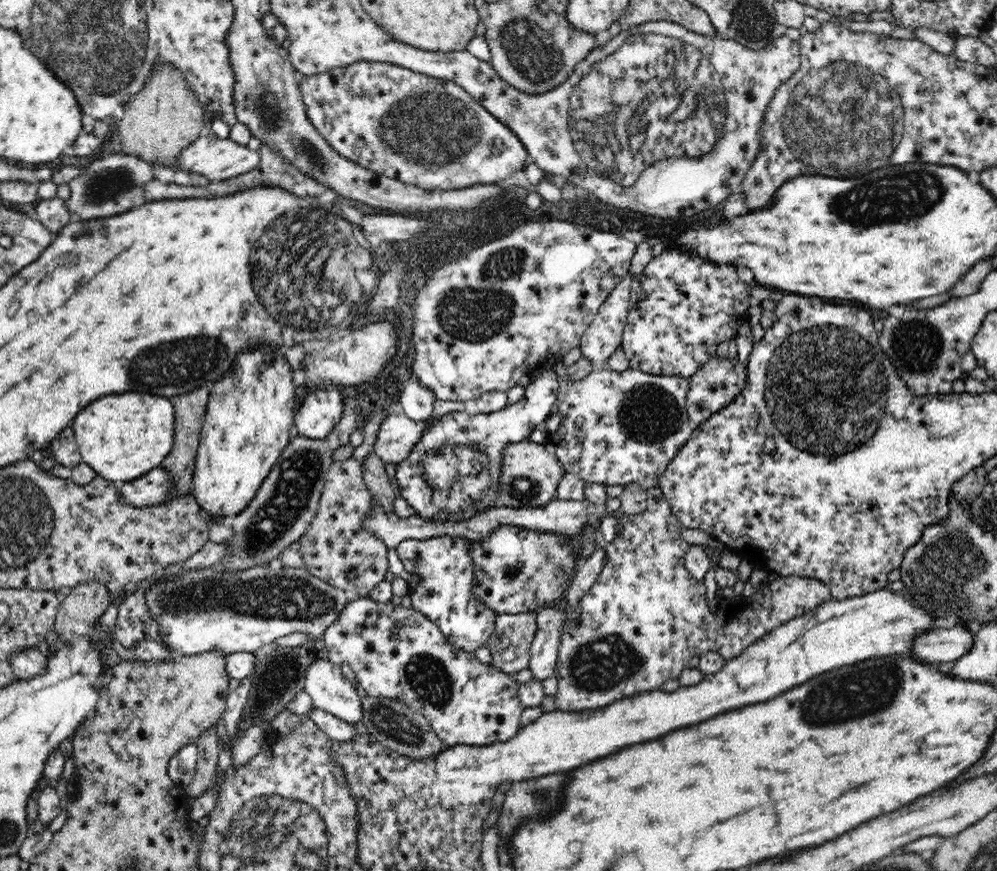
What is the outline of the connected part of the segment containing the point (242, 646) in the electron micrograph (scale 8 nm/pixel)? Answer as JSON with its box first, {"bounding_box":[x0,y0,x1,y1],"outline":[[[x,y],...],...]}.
{"bounding_box":[144,564,351,656],"outline":[[[275,564],[258,565],[238,572],[228,572],[216,565],[188,570],[182,572],[182,576],[168,580],[166,584],[150,586],[144,597],[148,611],[160,623],[160,643],[179,656],[197,655],[214,649],[227,655],[235,652],[254,653],[260,646],[294,632],[301,632],[309,639],[320,638],[326,628],[334,624],[334,620],[338,620],[346,604],[351,601],[346,591],[312,576],[305,568],[288,568]]]}

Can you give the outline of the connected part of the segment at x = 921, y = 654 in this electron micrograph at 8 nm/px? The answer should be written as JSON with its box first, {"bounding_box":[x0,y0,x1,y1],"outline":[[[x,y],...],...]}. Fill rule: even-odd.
{"bounding_box":[910,625,974,667],"outline":[[[964,625],[952,628],[934,628],[926,634],[914,638],[910,655],[916,659],[938,667],[940,664],[951,665],[968,654],[974,646],[974,634]]]}

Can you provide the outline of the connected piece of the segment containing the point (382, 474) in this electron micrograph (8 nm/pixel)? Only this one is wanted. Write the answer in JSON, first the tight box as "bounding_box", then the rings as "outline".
{"bounding_box":[362,451,397,512],"outline":[[[373,451],[362,459],[362,463],[364,463],[364,468],[362,468],[364,483],[370,489],[375,502],[382,506],[386,512],[392,512],[397,496],[386,473],[383,460]]]}

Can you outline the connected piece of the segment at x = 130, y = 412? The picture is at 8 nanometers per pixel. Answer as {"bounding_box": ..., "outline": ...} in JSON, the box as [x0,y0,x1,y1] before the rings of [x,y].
{"bounding_box":[73,394,174,484],"outline":[[[118,394],[118,396],[106,396],[96,400],[94,404],[86,406],[78,416],[74,418],[73,428],[78,450],[82,460],[90,465],[98,476],[118,484],[127,483],[158,468],[162,460],[170,454],[172,438],[174,438],[174,406],[168,398],[158,398],[150,394]]]}

